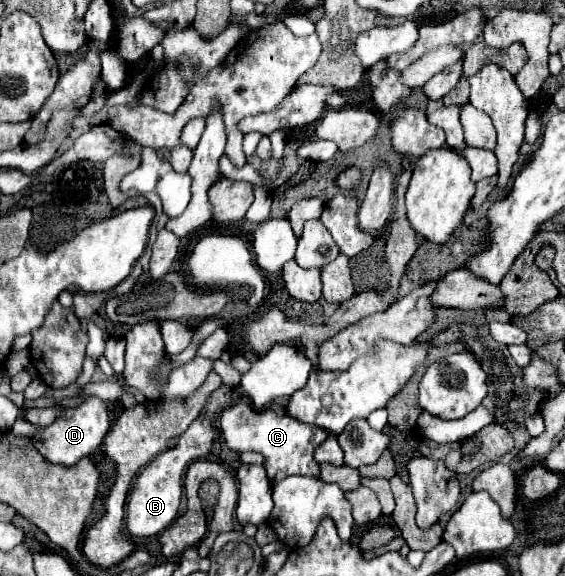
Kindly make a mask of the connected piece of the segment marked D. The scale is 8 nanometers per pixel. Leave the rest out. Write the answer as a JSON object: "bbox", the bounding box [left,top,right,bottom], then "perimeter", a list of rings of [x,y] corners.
{"bbox":[33,397,111,467],"perimeter":[[[89,397],[81,407],[67,409],[65,415],[61,415],[53,425],[43,427],[41,433],[33,437],[33,445],[49,463],[73,467],[79,463],[79,459],[89,457],[93,451],[97,451],[109,429],[111,429],[111,419],[107,405],[99,397]]]}

